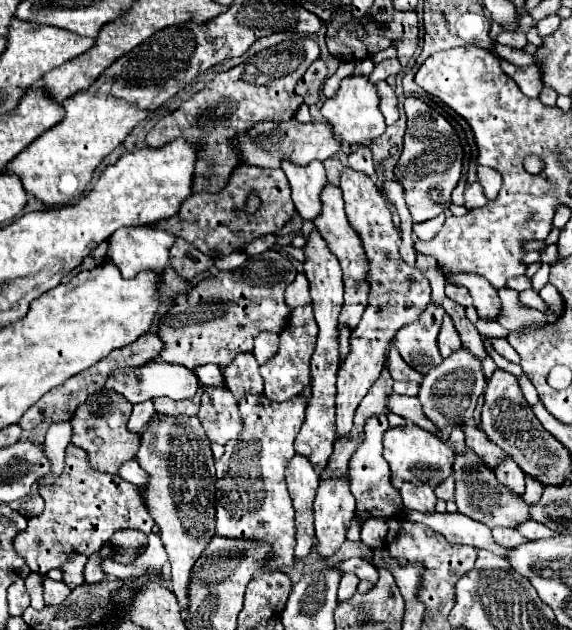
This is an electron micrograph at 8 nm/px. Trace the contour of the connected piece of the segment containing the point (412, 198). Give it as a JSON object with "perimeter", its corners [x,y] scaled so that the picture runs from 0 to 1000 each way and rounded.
{"perimeter":[[[713,151],[706,160],[706,173],[713,183],[713,205],[706,214],[706,240],[689,265],[689,284],[706,297],[706,316],[717,332],[717,341],[724,351],[731,351],[720,357],[720,370],[738,383],[748,383],[769,367],[780,348],[773,335],[787,325],[787,306],[790,306],[794,325],[811,325],[808,306],[815,294],[815,278],[804,284],[811,240],[794,202],[769,179],[748,170],[738,157]]]}

